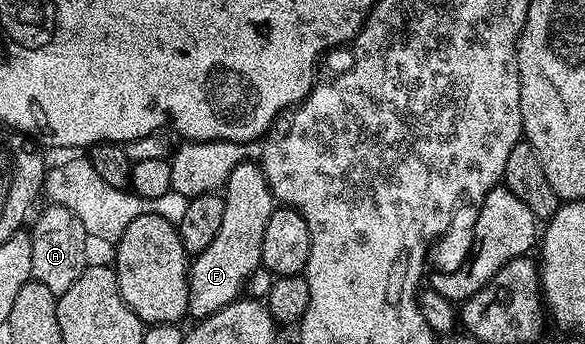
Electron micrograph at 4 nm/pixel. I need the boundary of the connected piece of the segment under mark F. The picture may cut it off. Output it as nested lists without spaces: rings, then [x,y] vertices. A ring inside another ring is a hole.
[[[248,162],[237,166],[233,174],[229,174],[221,195],[225,202],[225,215],[221,227],[213,242],[205,246],[190,261],[187,277],[189,278],[190,319],[198,322],[212,316],[217,310],[229,306],[234,300],[240,299],[239,292],[248,287],[249,281],[260,271],[261,241],[265,239],[265,226],[269,226],[271,213],[277,207],[277,201],[271,195],[271,187],[265,178],[262,167],[258,163]]]

